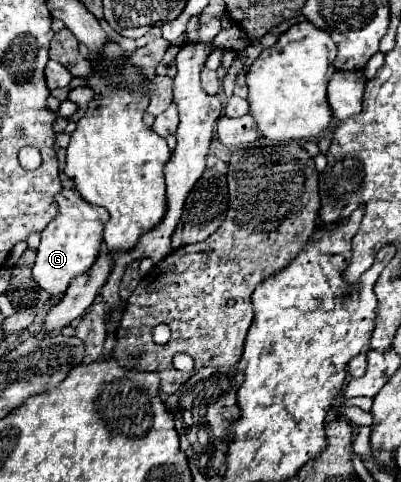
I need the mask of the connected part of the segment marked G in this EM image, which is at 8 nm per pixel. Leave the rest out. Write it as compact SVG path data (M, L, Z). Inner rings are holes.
M73 190L59 192L55 200L59 204L59 214L41 232L41 244L37 248L33 278L51 296L61 296L65 294L69 282L75 276L87 272L87 266L91 266L97 260L103 242L103 228L107 224L109 214L105 208L89 204L79 196L79 192Z

